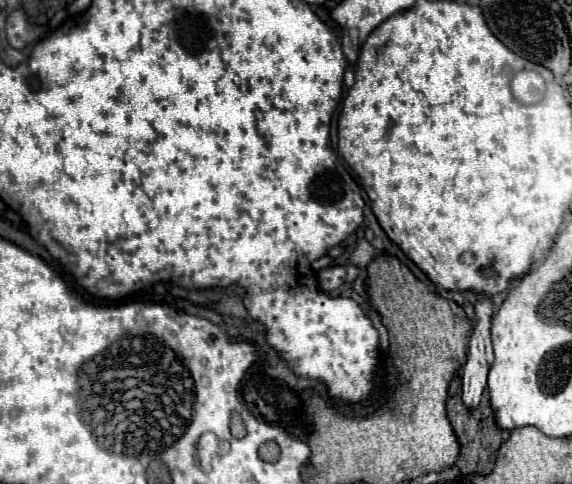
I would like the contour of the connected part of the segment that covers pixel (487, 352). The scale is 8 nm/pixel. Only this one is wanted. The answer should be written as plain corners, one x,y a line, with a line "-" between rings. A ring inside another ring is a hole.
488,299
476,303
476,325
470,339
468,361
462,373
462,403
468,409
476,409
486,387
488,371
494,363
492,343
490,343
490,323
492,323
494,307

